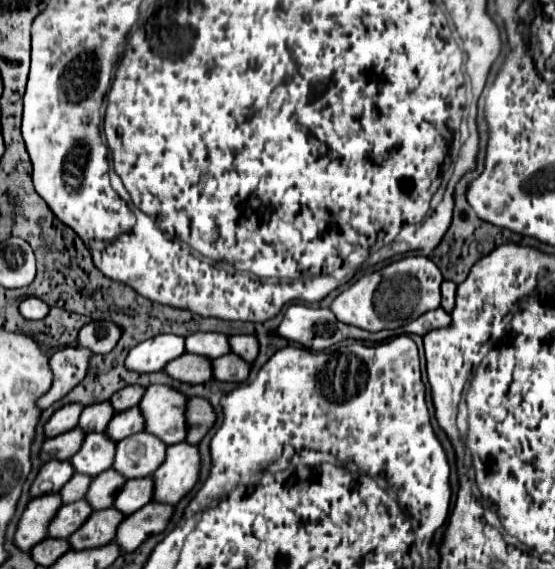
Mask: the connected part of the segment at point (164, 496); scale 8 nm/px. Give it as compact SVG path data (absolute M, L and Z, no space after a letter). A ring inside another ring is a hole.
M176 443L168 447L166 461L154 471L154 501L176 505L188 495L200 477L200 451L190 443Z

